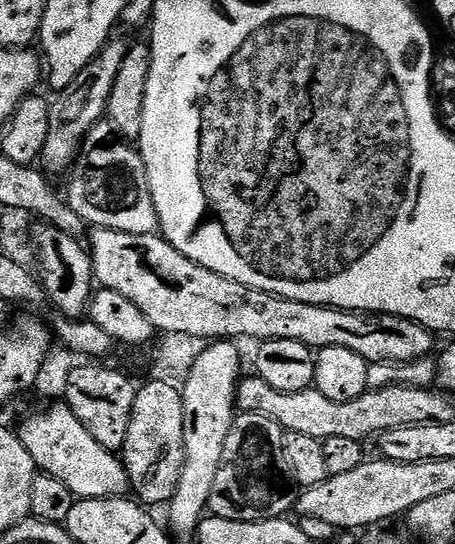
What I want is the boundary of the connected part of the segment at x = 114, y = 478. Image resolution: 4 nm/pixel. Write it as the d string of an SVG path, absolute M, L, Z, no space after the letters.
M65 403L50 405L47 409L42 409L39 413L34 413L31 417L26 417L22 421L22 426L16 429L20 443L24 443L28 455L32 455L35 470L52 475L52 479L60 479L68 491L74 493L75 498L87 501L88 499L104 499L105 497L124 497L131 492L130 480L126 474L126 467L115 454L108 452L88 431L84 431L84 423L72 415L72 411Z

